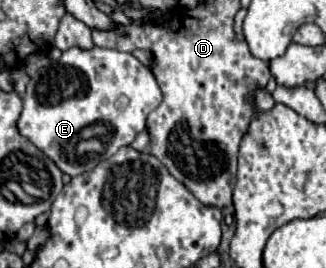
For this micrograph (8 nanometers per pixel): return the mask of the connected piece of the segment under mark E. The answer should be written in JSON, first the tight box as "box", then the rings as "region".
{"box":[17,46,161,178],"region":[[[97,46],[91,50],[69,48],[59,60],[51,60],[49,66],[41,68],[29,80],[17,128],[21,136],[29,138],[43,154],[47,154],[47,158],[51,158],[63,174],[73,178],[87,170],[93,170],[101,160],[111,158],[121,146],[129,146],[133,138],[145,130],[147,114],[155,110],[159,102],[161,90],[151,70],[133,54]]]}

